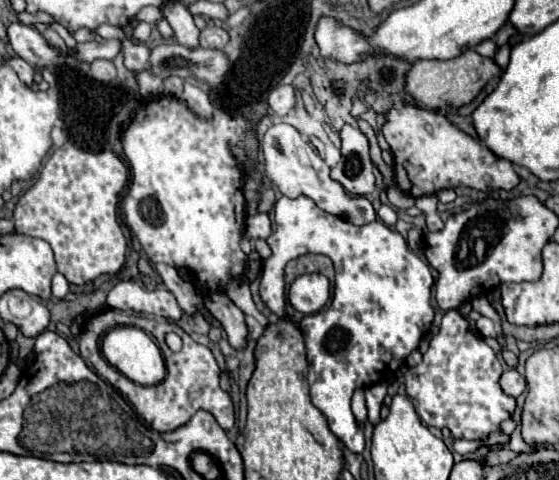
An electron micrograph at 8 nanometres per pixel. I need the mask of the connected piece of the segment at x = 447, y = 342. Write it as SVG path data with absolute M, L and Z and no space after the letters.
M449 310L423 354L423 362L407 370L405 388L417 406L419 418L427 426L449 428L455 438L483 440L499 430L499 424L511 418L515 410L515 398L503 394L499 386L501 372L491 346L473 330L467 318L457 310Z

